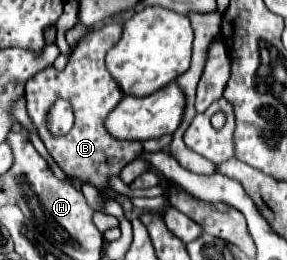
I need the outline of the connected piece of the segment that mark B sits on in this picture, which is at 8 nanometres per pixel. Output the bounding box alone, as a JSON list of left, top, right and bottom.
[25,22,143,188]

